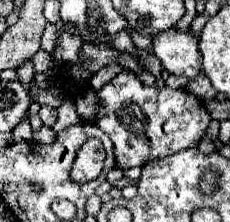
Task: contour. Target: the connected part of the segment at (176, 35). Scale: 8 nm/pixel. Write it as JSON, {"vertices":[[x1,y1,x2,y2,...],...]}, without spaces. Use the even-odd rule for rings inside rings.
{"vertices":[[171,27,169,31,159,33,153,39,153,51,169,73,187,75,189,79,199,75,199,47,191,31,179,33,175,27]]}

